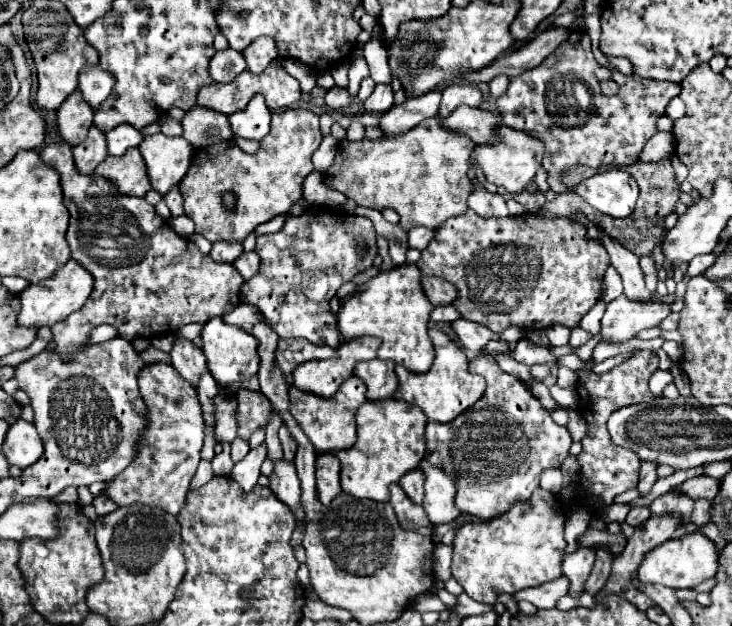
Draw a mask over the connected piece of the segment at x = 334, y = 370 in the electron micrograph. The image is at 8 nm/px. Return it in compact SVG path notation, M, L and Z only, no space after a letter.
M363 336L363 338L355 338L347 344L341 344L337 348L337 354L329 360L311 360L307 364L299 364L299 368L295 368L295 372L291 374L293 386L299 388L301 392L311 392L321 398L331 398L337 392L337 388L341 386L341 382L353 374L353 366L363 360L373 360L377 348L379 348L379 338L373 338L373 336Z

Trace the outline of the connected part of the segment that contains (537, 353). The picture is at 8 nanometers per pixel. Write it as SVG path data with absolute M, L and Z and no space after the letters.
M519 340L519 344L515 346L515 350L489 352L489 350L485 348L483 354L489 354L489 356L493 356L493 358L505 354L505 356L509 356L509 358L521 362L521 364L529 364L529 366L533 366L533 364L549 364L549 366L553 366L553 364L555 364L555 358L549 354L549 346L537 346L537 344L529 342L529 340Z

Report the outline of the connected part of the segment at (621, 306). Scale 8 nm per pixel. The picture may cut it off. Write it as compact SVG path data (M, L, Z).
M625 296L609 302L607 312L601 320L601 338L603 342L627 342L637 336L645 328L653 328L661 324L661 320L669 314L669 306L655 302L633 302Z

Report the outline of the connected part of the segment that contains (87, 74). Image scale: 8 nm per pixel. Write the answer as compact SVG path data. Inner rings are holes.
M93 66L93 68L83 68L83 72L79 72L79 90L83 94L83 100L97 110L101 106L103 100L107 100L107 96L113 90L113 80L115 76L107 70L103 70L101 66Z

